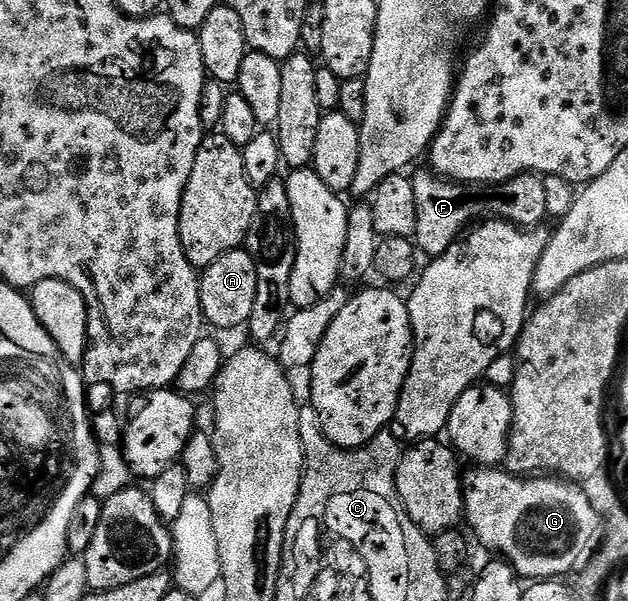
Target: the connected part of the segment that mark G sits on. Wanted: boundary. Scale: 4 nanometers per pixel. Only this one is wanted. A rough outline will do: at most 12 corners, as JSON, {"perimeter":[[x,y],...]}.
{"perimeter":[[473,467],[464,520],[529,583],[582,569],[603,518],[580,484]]}

